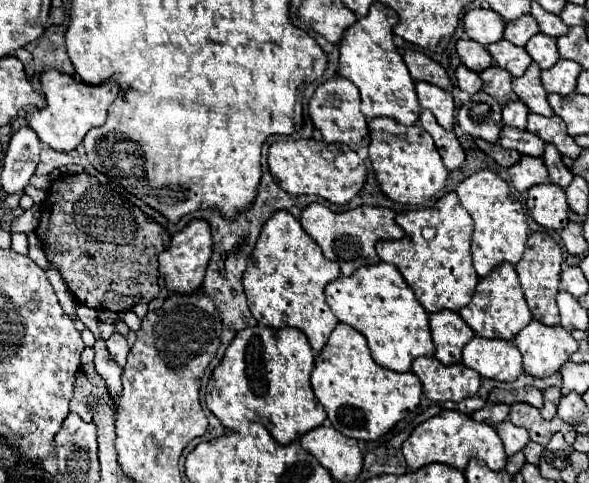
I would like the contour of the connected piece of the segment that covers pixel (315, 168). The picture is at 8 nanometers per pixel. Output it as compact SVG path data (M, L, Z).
M288 139L276 141L268 149L270 173L290 195L320 195L336 205L346 205L364 185L364 161L346 145L332 145L316 139Z

